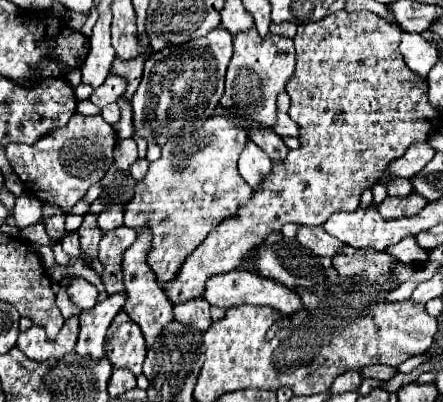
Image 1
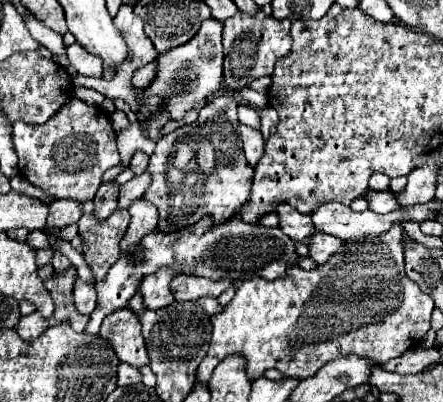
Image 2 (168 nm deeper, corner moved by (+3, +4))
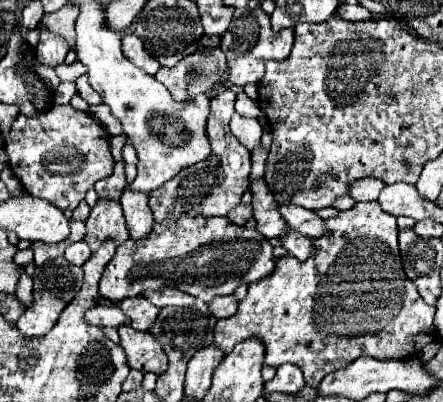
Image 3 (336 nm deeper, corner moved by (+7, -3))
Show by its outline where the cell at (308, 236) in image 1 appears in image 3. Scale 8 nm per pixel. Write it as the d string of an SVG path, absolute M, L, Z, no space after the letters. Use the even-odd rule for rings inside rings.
M263 179L251 181L251 193L253 193L253 217L257 221L257 231L261 231L261 235L265 235L267 239L281 237L289 225L281 217L277 203L273 201L273 195L263 183Z

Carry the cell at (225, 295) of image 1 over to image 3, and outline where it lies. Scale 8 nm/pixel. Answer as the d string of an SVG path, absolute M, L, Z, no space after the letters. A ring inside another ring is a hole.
M177 289L145 291L143 295L145 295L151 303L155 303L157 307L167 307L167 305L175 305L175 307L191 307L191 303L195 301L193 295L187 295L187 293L177 291Z

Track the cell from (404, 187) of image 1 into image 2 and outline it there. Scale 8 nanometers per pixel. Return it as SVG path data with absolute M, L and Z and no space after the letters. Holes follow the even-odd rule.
M373 174L369 180L369 188L371 190L381 190L387 192L389 190L389 178L385 174Z

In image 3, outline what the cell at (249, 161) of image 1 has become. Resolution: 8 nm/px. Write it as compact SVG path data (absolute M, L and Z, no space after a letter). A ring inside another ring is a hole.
M233 115L231 119L231 133L249 149L249 151L255 151L255 147L259 145L261 141L261 133L263 133L263 127L257 119L249 119L249 117L241 117L241 115Z

